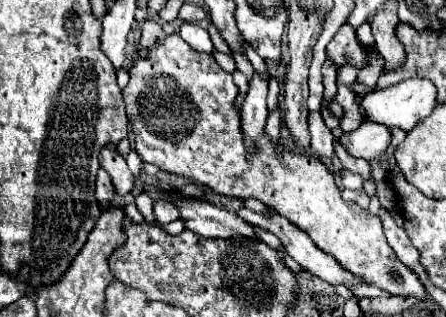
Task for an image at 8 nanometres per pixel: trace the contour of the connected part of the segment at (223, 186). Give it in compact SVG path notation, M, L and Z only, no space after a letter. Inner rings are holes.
M146 20L140 48L150 46L150 56L136 60L130 70L130 82L122 92L126 114L136 134L134 148L144 162L192 178L224 196L242 200L254 196L304 230L322 252L328 252L342 268L360 276L366 284L374 284L392 296L426 298L420 278L396 258L384 240L382 220L356 204L344 202L334 174L320 160L284 150L284 160L280 162L276 144L266 136L260 138L258 150L248 152L244 148L240 112L234 108L238 88L232 74L224 72L212 54L194 50L178 34L164 36L158 22ZM156 38L162 40L160 46L154 46Z

